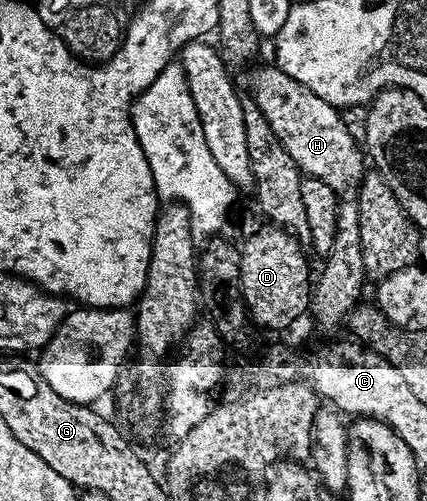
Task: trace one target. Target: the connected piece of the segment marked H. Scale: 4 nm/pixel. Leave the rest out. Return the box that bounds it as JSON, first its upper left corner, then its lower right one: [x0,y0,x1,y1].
[252,65,366,193]

